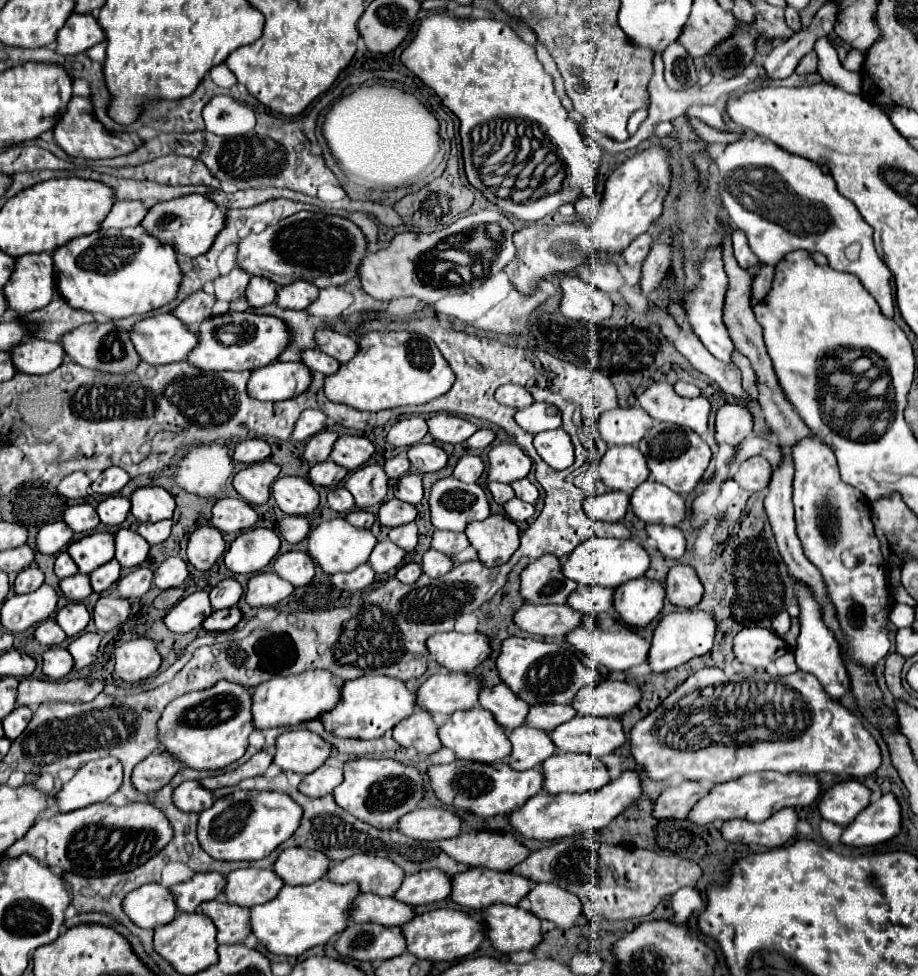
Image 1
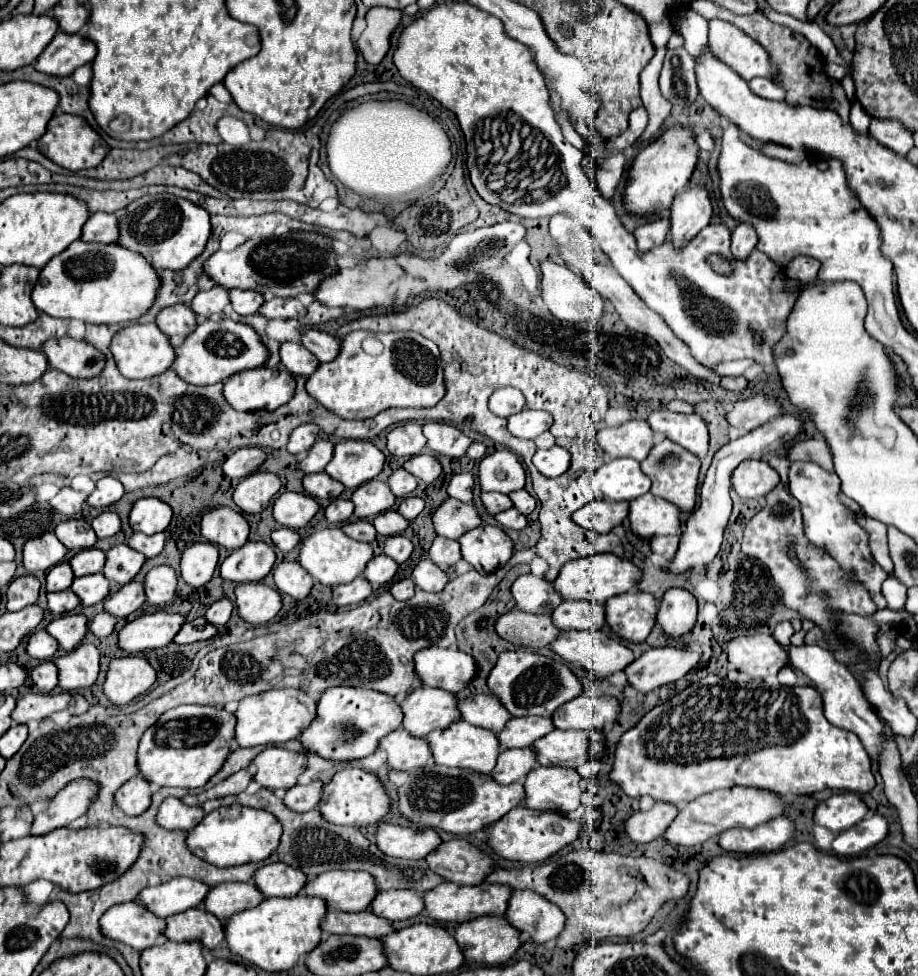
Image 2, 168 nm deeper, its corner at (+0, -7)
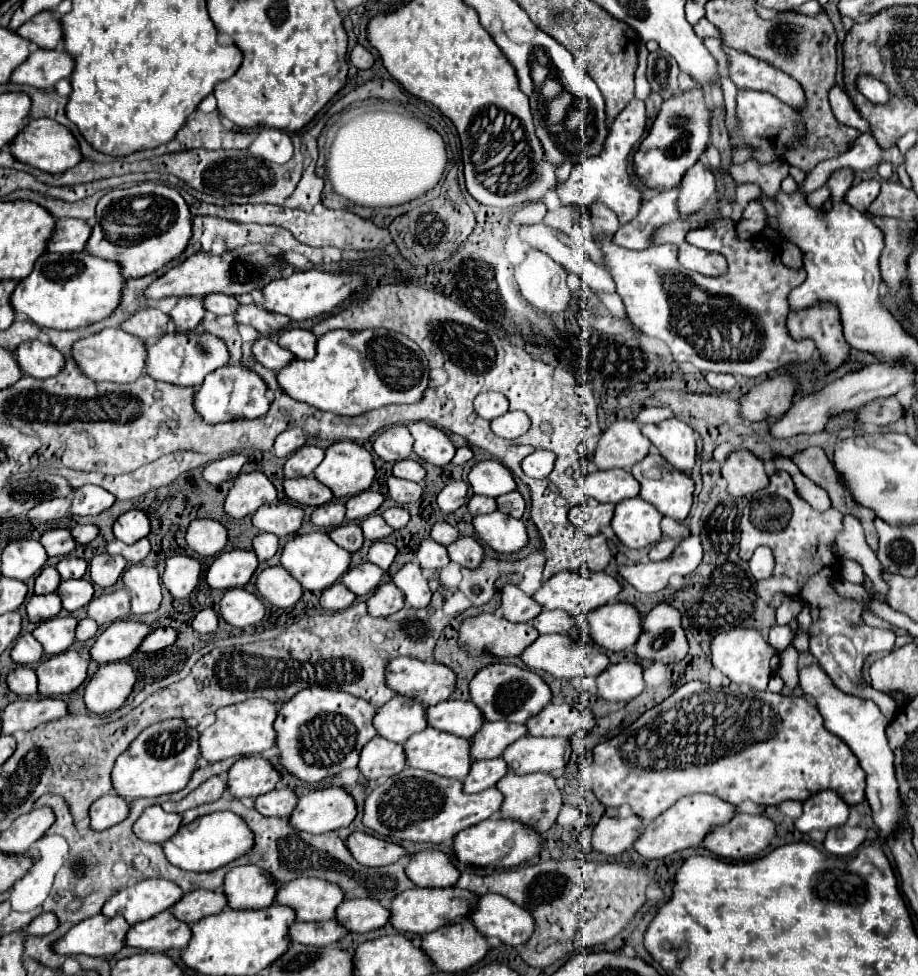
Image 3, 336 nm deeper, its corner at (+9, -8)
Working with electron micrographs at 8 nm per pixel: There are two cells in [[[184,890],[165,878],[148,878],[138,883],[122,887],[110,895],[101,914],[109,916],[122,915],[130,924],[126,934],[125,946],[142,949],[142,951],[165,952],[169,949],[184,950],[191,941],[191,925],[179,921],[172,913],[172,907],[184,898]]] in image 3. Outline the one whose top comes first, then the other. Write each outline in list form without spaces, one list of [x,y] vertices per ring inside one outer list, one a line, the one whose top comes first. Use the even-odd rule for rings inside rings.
[[[148,878],[113,892],[109,901],[104,904],[101,914],[110,918],[122,915],[131,926],[162,911],[172,910],[184,895],[184,890],[169,879]]]
[[[166,910],[141,923],[132,924],[124,942],[125,946],[142,949],[143,952],[165,952],[186,949],[191,936],[191,925],[179,921],[172,910]]]

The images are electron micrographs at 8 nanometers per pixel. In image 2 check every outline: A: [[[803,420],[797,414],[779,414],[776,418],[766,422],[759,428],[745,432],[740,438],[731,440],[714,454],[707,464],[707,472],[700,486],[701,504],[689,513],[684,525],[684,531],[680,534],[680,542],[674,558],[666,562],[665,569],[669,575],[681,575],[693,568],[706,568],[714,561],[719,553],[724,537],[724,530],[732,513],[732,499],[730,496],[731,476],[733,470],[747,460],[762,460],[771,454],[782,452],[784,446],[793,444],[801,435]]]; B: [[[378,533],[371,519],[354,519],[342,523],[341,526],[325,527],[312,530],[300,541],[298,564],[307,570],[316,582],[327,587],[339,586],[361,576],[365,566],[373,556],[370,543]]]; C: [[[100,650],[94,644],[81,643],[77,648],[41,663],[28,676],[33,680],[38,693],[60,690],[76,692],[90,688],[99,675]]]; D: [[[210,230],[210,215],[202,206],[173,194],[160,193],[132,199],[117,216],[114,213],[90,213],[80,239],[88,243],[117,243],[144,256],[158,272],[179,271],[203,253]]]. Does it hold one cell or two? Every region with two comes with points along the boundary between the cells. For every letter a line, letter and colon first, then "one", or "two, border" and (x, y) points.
A: one
B: two, border (341, 526), (342, 531), (348, 537), (369, 543)
C: two, border (53, 660), (57, 671), (58, 689)
D: two, border (117, 216), (118, 236), (115, 239), (116, 242)

